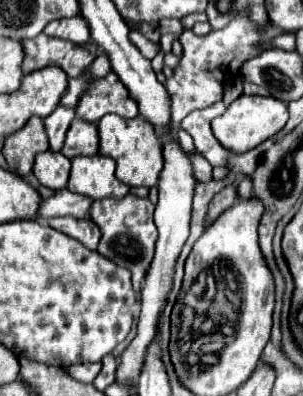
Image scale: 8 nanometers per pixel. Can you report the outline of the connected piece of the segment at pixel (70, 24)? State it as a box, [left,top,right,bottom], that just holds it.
[43,16,89,44]

